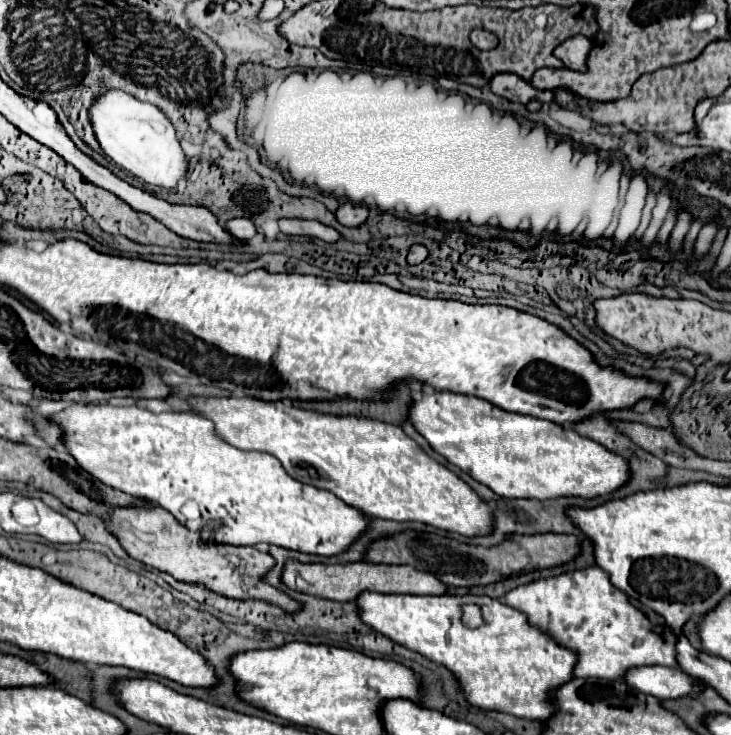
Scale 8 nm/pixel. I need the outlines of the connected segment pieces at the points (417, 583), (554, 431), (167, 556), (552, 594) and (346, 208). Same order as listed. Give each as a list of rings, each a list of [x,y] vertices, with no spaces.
[[[286,560],[282,570],[282,582],[296,590],[296,576],[300,572],[300,590],[310,596],[352,602],[360,592],[382,592],[382,594],[444,594],[446,586],[438,582],[432,574],[420,572],[412,566],[396,566],[396,564],[372,564],[372,562],[346,562],[346,564],[302,564],[298,560]]]
[[[422,386],[420,390],[420,396],[416,396],[416,400],[412,400],[410,408],[408,408],[408,422],[428,440],[428,444],[438,452],[442,454],[450,464],[458,466],[462,472],[470,474],[474,480],[478,480],[480,484],[486,484],[488,488],[492,488],[496,494],[500,496],[506,496],[506,498],[538,498],[538,500],[548,500],[548,498],[556,498],[556,496],[582,496],[582,498],[594,498],[594,496],[602,496],[602,494],[610,494],[612,490],[620,488],[626,480],[628,480],[628,464],[624,458],[612,454],[610,450],[606,450],[602,444],[590,440],[590,438],[584,438],[580,436],[578,432],[574,432],[572,428],[564,428],[562,424],[556,424],[556,422],[548,422],[548,420],[540,420],[540,418],[534,418],[534,416],[526,416],[526,414],[516,414],[516,412],[506,412],[482,398],[476,398],[476,396],[468,396],[468,394],[454,394],[454,392],[448,392],[448,390],[440,390],[436,392],[434,388],[426,388]]]
[[[116,506],[110,516],[104,520],[106,530],[116,534],[122,548],[130,558],[140,560],[148,566],[164,570],[182,582],[202,582],[214,592],[220,592],[228,598],[254,598],[278,604],[286,612],[294,612],[300,604],[288,598],[284,592],[274,590],[270,584],[262,582],[262,574],[274,566],[274,560],[264,548],[256,546],[230,546],[220,544],[212,538],[202,538],[200,532],[190,532],[174,520],[160,506]]]
[[[600,568],[538,578],[504,594],[504,604],[526,614],[532,626],[576,654],[574,676],[622,680],[632,666],[676,666],[676,636],[672,630],[668,630],[668,626],[652,626],[646,614],[632,606],[628,596],[618,590]]]
[[[346,202],[342,204],[338,210],[336,210],[336,218],[340,224],[344,226],[362,226],[368,218],[368,208],[366,206],[360,206],[360,204],[352,204],[352,202]]]

